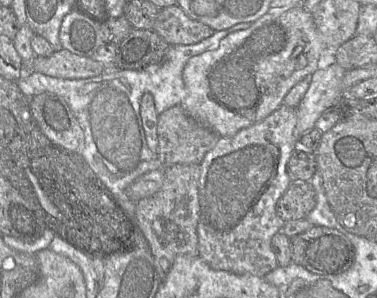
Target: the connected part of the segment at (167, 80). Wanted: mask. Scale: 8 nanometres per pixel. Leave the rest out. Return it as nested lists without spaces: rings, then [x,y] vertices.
[[[241,22],[225,30],[215,31],[210,37],[195,44],[170,46],[163,63],[142,70],[121,70],[111,66],[103,74],[86,79],[62,79],[39,72],[25,72],[16,82],[27,98],[52,93],[67,102],[84,132],[85,143],[80,155],[122,211],[134,222],[137,202],[128,197],[126,189],[140,176],[161,168],[158,155],[147,146],[140,116],[142,95],[153,95],[158,115],[180,105],[187,94],[182,74],[188,60],[205,51],[215,50],[228,34],[245,30],[251,24]]]

